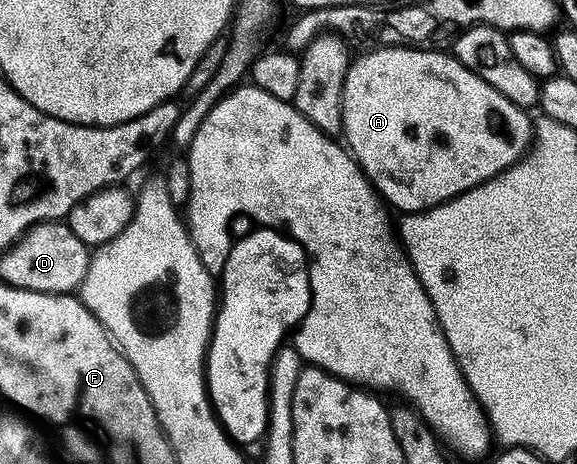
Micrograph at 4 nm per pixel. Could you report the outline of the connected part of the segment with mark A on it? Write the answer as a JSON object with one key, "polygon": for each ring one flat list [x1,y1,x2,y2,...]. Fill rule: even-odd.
{"polygon":[[385,45,383,48,377,49,362,55,361,58,359,55,348,69,346,88,344,89,344,133,342,138,352,157,360,163,373,186,379,190,381,198,393,211,401,210,401,215,407,216,438,208,466,192,494,180,502,172,506,172,514,164,521,162,524,155,531,150,534,137,533,115,529,111,518,108,518,104,506,100,506,96,502,96,502,92,490,88,490,84,486,84,486,80,474,76,474,72,470,72,470,68,463,66,451,53,439,54,436,50,430,50,434,48,413,48,411,45]]}

